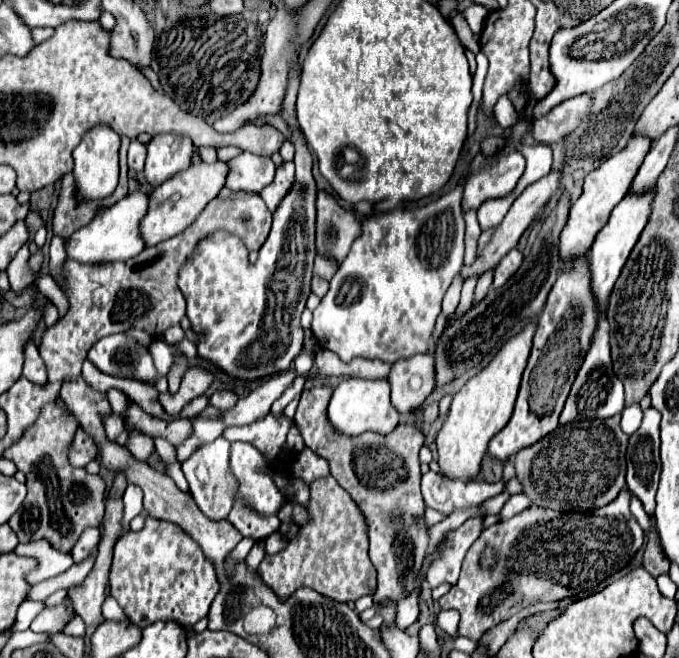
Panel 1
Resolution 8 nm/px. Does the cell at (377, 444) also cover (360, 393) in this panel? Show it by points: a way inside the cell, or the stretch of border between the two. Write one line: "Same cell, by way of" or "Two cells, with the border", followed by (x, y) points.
Two cells, with the border (365, 433), (373, 432), (388, 435), (397, 427), (402, 418)

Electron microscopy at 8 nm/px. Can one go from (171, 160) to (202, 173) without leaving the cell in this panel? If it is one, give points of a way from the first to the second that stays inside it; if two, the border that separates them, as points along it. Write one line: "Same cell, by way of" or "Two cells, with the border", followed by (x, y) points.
Two cells, with the border (151, 188), (158, 187), (167, 179), (171, 179), (177, 173), (188, 169), (192, 164)

